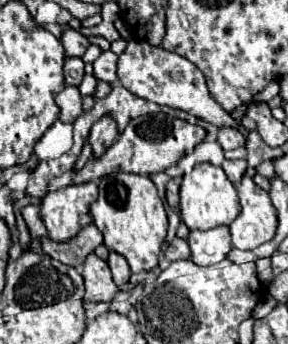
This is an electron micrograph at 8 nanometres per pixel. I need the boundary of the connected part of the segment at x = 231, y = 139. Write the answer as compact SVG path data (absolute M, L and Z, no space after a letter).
M221 127L217 133L217 143L229 151L229 149L237 149L241 145L245 145L245 135L239 129L231 129L231 127Z

